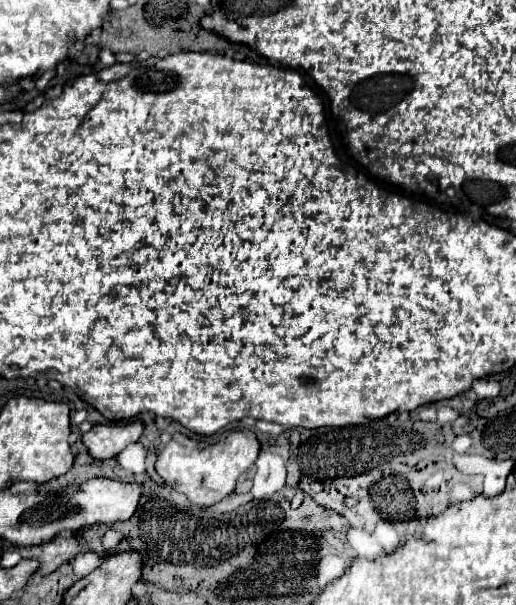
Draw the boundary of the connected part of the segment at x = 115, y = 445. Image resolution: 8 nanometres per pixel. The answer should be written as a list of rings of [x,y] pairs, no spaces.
[[[115,423],[115,425],[93,425],[83,433],[81,441],[95,459],[117,457],[129,443],[137,443],[143,433],[143,423]]]

